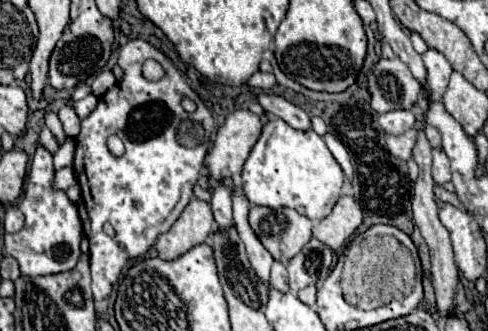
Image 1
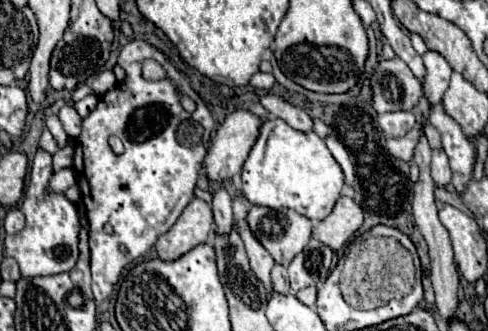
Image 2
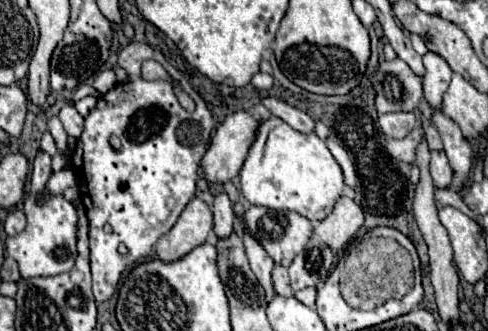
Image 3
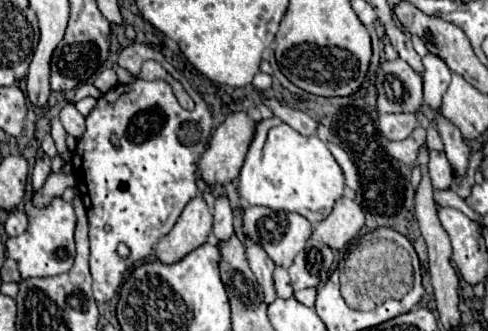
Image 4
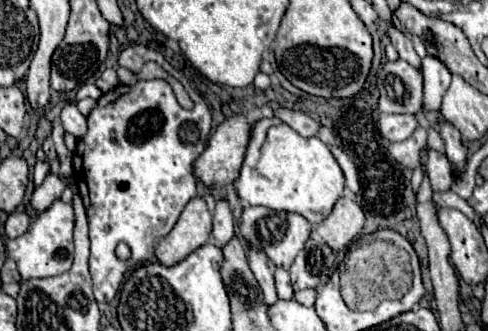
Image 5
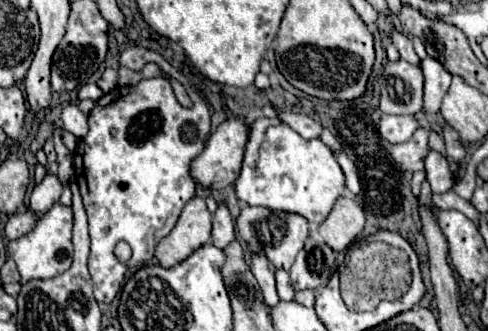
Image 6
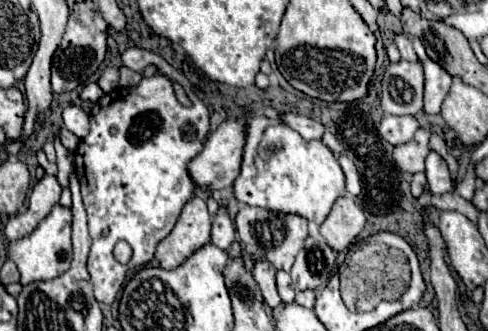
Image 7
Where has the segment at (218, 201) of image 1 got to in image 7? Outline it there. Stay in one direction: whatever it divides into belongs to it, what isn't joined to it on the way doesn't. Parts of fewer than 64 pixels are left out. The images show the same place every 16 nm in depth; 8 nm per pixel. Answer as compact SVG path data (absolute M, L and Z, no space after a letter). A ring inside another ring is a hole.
M222 210L212 218L212 244L228 250L230 244L236 240L236 230L232 218Z

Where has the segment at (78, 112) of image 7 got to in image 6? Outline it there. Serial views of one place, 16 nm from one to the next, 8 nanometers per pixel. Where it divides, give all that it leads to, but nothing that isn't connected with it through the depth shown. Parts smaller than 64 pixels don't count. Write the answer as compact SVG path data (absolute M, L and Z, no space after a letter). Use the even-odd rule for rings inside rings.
M68 104L62 110L62 122L64 128L78 138L84 138L88 134L88 114L84 114L76 104Z

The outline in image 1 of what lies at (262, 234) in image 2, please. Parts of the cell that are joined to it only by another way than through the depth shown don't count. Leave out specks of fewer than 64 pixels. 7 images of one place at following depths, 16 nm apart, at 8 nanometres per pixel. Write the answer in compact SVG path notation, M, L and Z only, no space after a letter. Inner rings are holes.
M252 206L248 222L272 258L280 260L284 266L304 248L304 244L308 244L312 236L312 222L290 208L284 208L282 212Z

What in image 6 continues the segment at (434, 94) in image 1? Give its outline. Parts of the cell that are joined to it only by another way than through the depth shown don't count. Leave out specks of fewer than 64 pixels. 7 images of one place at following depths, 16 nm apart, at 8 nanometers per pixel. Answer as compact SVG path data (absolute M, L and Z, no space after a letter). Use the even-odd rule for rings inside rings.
M432 58L422 60L422 68L424 68L424 112L438 114L440 104L448 94L452 76L444 70L444 66L438 60Z

